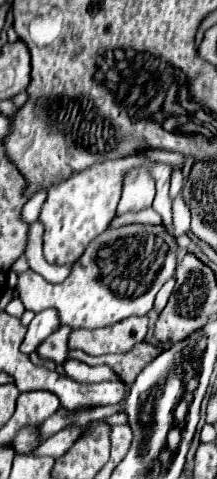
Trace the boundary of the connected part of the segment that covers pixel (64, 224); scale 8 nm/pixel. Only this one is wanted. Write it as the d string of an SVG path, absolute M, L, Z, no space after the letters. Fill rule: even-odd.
M128 156L122 160L106 160L102 164L94 164L82 172L76 172L68 180L52 186L48 190L48 198L42 204L38 220L44 226L44 258L50 264L68 264L78 260L82 252L88 248L88 244L100 236L112 218L116 216L116 206L122 194L122 182L124 176L132 168L148 168L150 176L156 180L156 196L152 207L162 216L162 225L170 227L172 224L172 199L169 195L170 176L172 166L164 162L150 160L146 156Z

